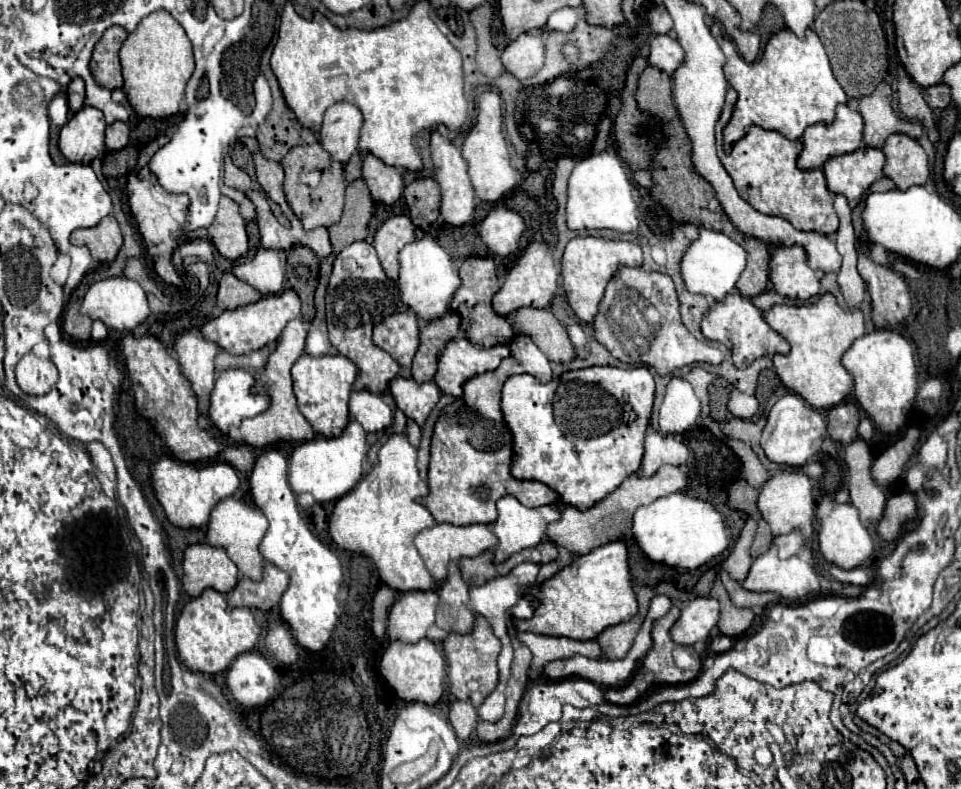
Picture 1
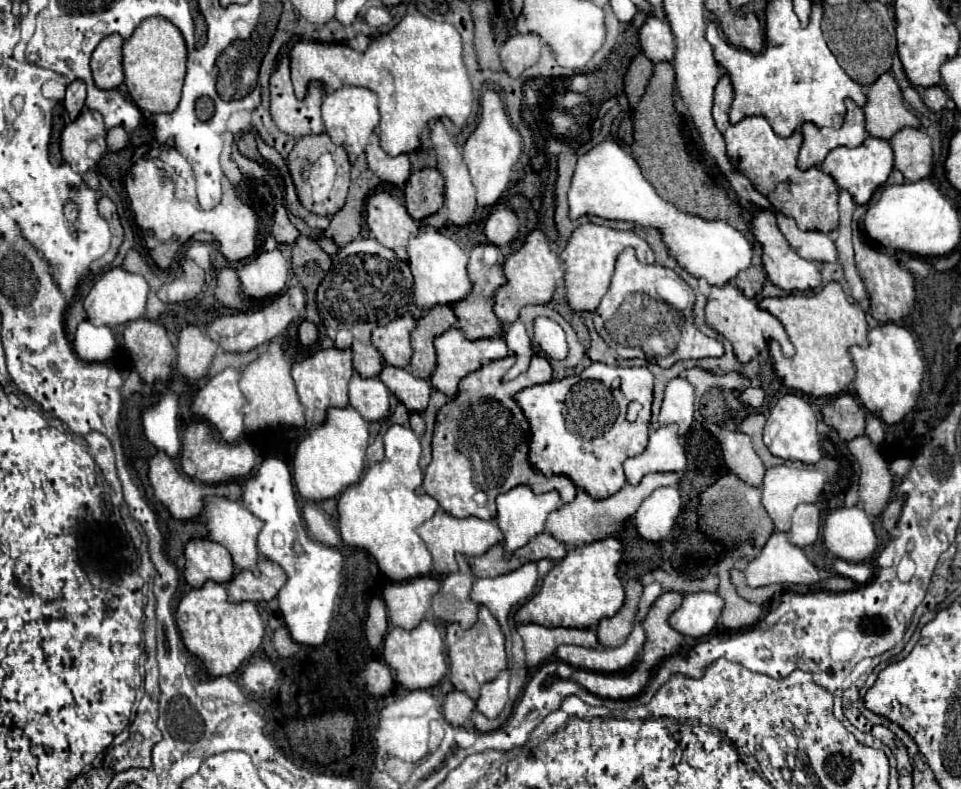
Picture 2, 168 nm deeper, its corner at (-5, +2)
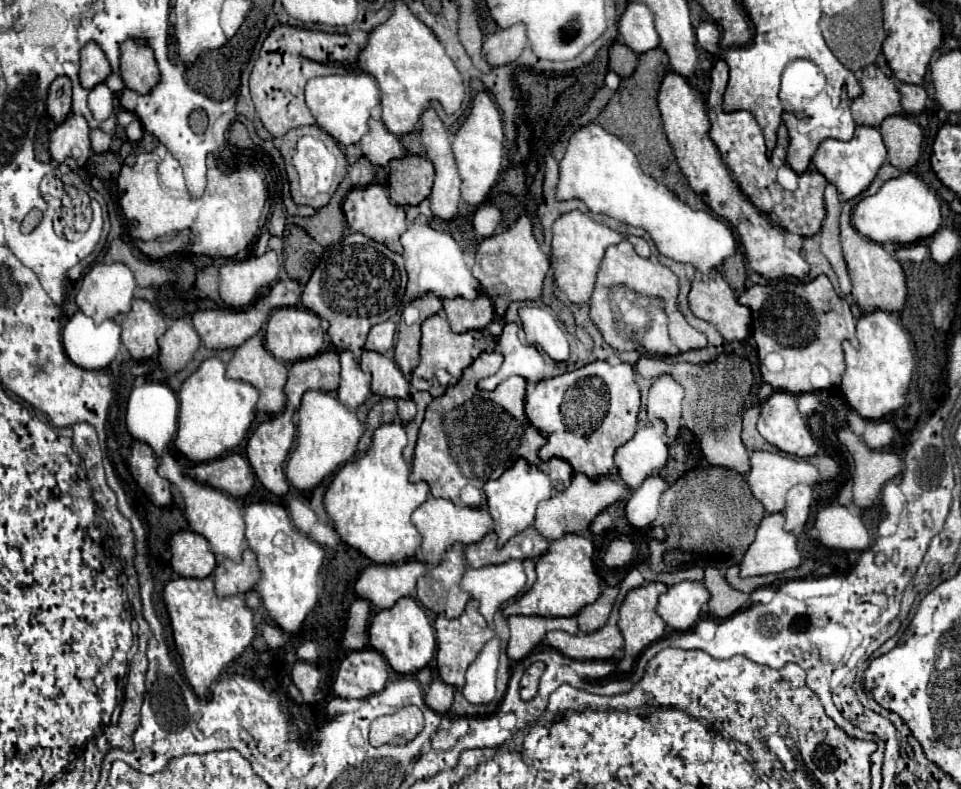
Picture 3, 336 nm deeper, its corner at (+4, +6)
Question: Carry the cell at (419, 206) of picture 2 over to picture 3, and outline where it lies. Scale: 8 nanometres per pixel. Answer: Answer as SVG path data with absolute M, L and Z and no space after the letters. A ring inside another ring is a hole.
M406 155L390 163L390 197L392 203L406 207L418 205L430 197L434 183L434 167L426 157Z

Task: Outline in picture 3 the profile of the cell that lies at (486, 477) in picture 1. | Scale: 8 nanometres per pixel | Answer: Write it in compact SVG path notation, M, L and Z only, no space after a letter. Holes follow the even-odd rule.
M496 351L480 355L468 369L464 369L460 381L446 387L446 393L436 397L426 409L409 480L413 483L426 481L434 497L442 497L458 505L458 495L464 485L472 481L486 483L488 479L498 479L518 459L540 467L550 475L558 489L566 489L574 477L574 471L566 461L552 459L550 463L542 463L538 459L538 449L546 443L546 439L532 427L524 413L524 377L510 377L494 391L478 389L478 381L494 375L500 369L502 359L504 357Z

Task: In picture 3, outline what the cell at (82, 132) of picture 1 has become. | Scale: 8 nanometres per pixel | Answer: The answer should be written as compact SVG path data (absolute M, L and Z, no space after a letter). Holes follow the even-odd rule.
M70 113L68 119L50 135L50 155L54 163L72 157L82 167L90 157L90 127L82 115Z

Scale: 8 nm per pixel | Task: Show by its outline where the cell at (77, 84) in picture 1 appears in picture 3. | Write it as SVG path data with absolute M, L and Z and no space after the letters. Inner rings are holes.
M58 77L48 91L48 113L56 123L62 123L72 107L72 83L68 77Z

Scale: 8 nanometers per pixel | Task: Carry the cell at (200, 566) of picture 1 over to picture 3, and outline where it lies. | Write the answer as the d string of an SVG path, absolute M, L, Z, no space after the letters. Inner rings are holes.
M178 531L170 539L172 569L180 577L210 577L216 569L216 557L208 541L194 531Z

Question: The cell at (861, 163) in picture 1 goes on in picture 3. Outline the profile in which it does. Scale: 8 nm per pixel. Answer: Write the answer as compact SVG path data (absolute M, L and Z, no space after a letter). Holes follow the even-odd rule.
M856 127L856 133L850 141L826 139L824 143L820 143L818 151L812 157L814 167L828 179L828 183L836 185L842 201L850 201L862 191L866 191L884 161L886 161L886 147L880 131L874 127Z

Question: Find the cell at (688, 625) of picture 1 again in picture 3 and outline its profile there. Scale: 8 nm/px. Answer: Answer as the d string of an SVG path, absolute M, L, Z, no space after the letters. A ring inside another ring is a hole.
M682 581L660 597L656 613L676 631L690 631L700 619L702 607L708 603L710 593L704 583Z

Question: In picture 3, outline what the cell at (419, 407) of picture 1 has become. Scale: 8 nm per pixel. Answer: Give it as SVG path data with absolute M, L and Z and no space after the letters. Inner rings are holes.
M364 351L360 359L362 371L368 371L372 375L372 391L382 397L392 399L410 399L410 381L402 375L400 367L394 363L394 359Z

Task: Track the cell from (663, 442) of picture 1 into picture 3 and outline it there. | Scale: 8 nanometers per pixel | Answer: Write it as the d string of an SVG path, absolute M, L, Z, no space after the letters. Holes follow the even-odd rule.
M664 421L648 423L640 427L628 443L616 449L614 463L628 489L636 489L646 477L666 465L668 445L664 429Z

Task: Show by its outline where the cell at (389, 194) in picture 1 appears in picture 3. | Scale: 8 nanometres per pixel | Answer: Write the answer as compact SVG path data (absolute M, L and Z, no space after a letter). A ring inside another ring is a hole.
M370 119L368 121L370 131L362 137L360 145L362 145L362 153L364 157L372 163L372 165L382 165L386 167L392 159L402 159L406 155L404 147L400 145L400 139L396 135L392 135L382 121Z

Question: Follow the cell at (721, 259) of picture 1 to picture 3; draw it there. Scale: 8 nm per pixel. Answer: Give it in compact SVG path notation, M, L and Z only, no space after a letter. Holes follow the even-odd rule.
M598 123L578 129L570 137L564 159L559 163L556 199L580 199L592 213L602 213L648 231L658 251L678 263L696 267L702 275L718 269L724 259L736 253L732 229L708 211L694 211L682 203L670 189L642 173L636 155L616 135L604 131Z

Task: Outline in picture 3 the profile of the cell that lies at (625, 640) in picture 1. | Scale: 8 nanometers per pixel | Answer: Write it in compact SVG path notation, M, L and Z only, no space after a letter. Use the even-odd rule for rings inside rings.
M604 587L600 599L596 603L584 607L584 611L580 611L576 615L580 631L592 633L592 631L598 631L600 627L604 627L604 623L608 623L616 597L618 597L618 587Z

